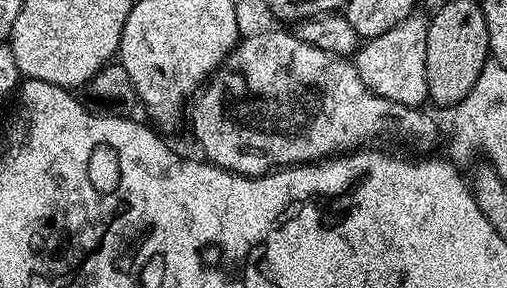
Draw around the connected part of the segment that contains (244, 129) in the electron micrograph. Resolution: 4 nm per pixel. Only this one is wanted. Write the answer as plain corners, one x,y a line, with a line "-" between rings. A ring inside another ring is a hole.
273,27
269,32
255,31
250,37
242,36
235,48
225,56
225,62
213,71
213,76
201,86
199,92
192,98
191,108
187,113
187,125
193,128
193,137
202,149
204,160
217,165
221,169
230,169
233,173
241,173
245,177
262,177
264,173
271,173
275,169
290,165
311,165
338,155
354,152
368,146
376,137
393,137
398,133
406,137
413,145
422,145
425,151
433,145
433,117
421,107
410,107
403,103
395,103
391,99
383,99
375,95
363,83
356,64
348,57
331,55
329,51
319,51
319,47
311,47
311,43
303,43
296,32
284,33
281,27

